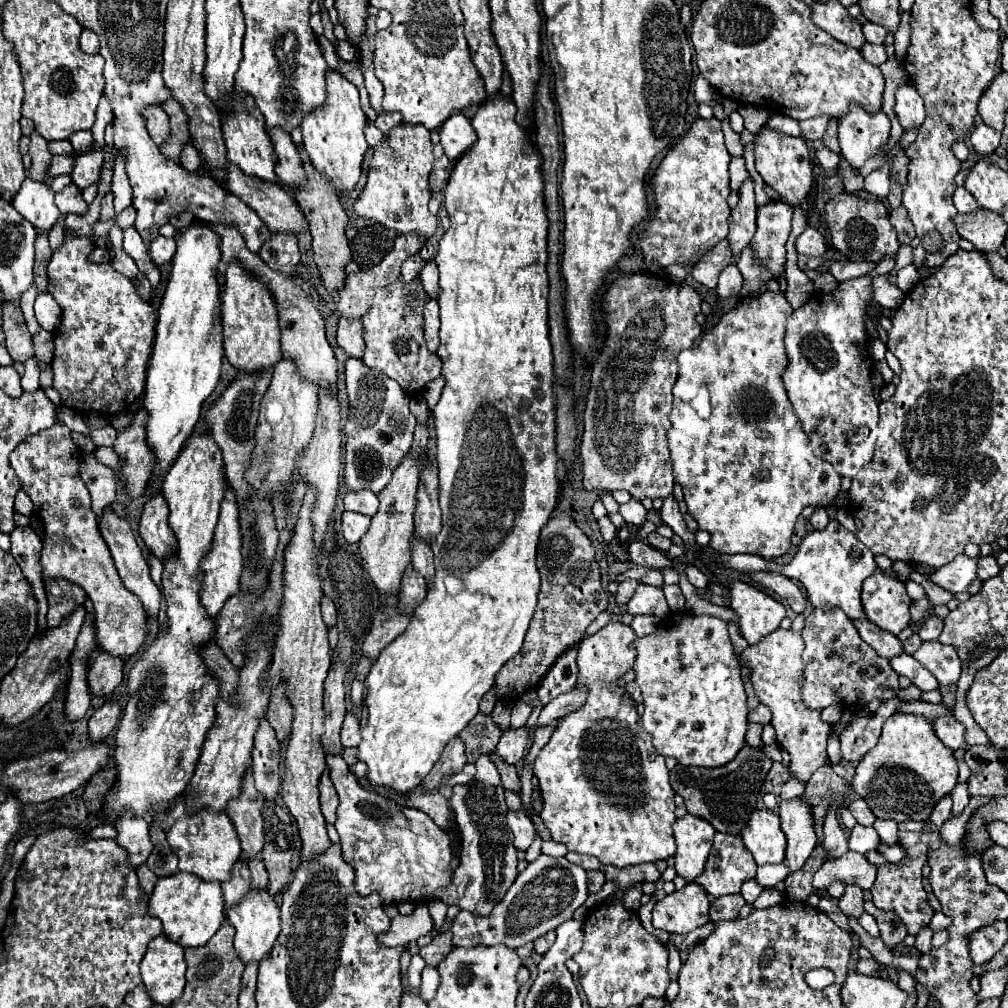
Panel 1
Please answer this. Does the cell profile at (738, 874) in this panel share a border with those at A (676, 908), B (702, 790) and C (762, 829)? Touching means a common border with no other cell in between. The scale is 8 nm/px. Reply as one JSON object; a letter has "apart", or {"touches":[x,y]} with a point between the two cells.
{"A":{"touches":[701,887]},"B":{"touches":[728,833]},"C":{"touches":[748,849]}}

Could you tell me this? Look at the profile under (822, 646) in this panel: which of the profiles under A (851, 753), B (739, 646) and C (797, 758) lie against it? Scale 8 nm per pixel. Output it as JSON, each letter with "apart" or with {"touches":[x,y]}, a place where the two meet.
{"A":{"touches":[889,699]},"B":"apart","C":{"touches":[802,675]}}

